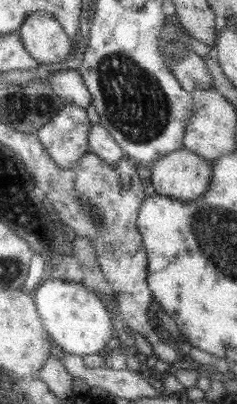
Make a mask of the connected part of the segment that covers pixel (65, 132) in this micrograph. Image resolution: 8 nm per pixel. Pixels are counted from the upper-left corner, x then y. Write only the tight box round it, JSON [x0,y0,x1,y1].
[37,104,93,169]

